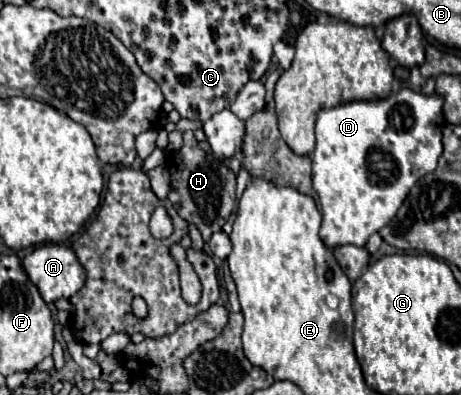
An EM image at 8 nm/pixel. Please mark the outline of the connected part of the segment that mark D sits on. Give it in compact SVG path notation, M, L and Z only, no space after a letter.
M408 87L378 99L368 101L348 101L330 109L320 109L316 117L316 149L312 153L312 185L320 199L322 227L320 237L328 247L338 245L364 245L368 237L380 231L392 217L398 213L408 189L416 185L424 173L436 169L442 147L444 131L444 99L436 93L424 95Z

